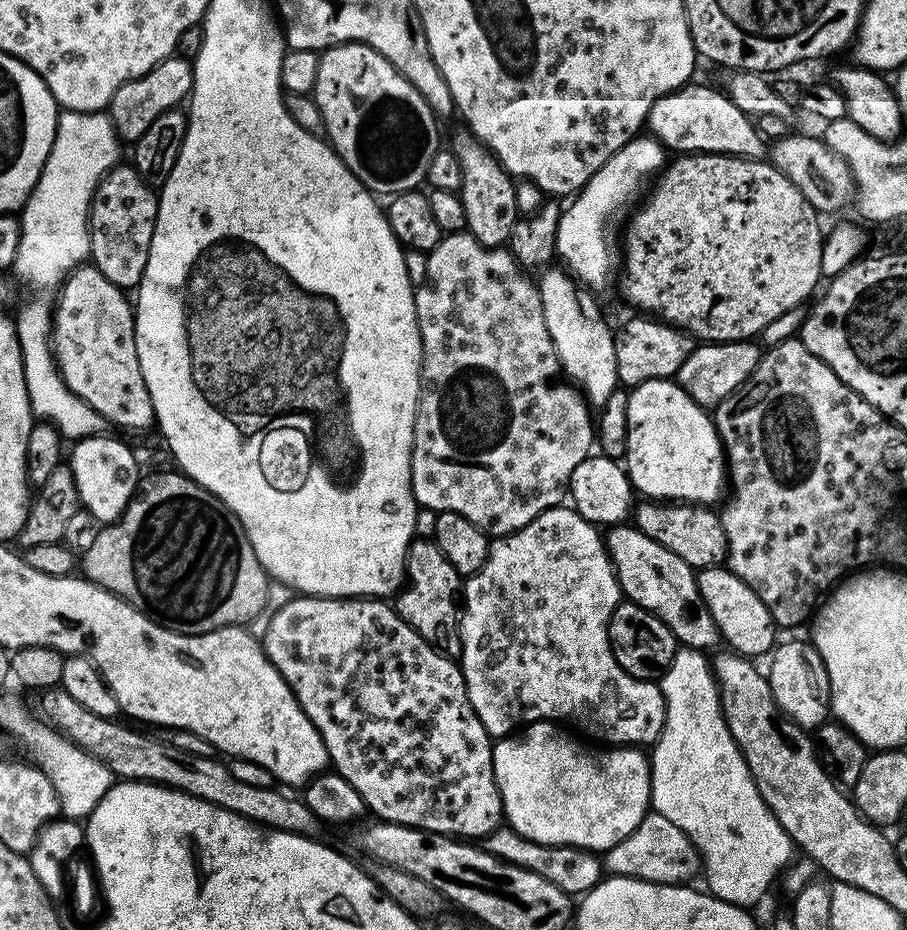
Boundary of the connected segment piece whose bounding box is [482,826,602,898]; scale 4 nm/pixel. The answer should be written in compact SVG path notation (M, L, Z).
M507 826L496 828L483 837L482 847L500 860L522 866L526 870L546 878L546 882L554 882L554 886L558 886L558 890L568 893L573 898L588 892L602 879L602 860L597 853L590 852L587 848L575 848L565 844L534 842L525 836L520 836L513 828Z

